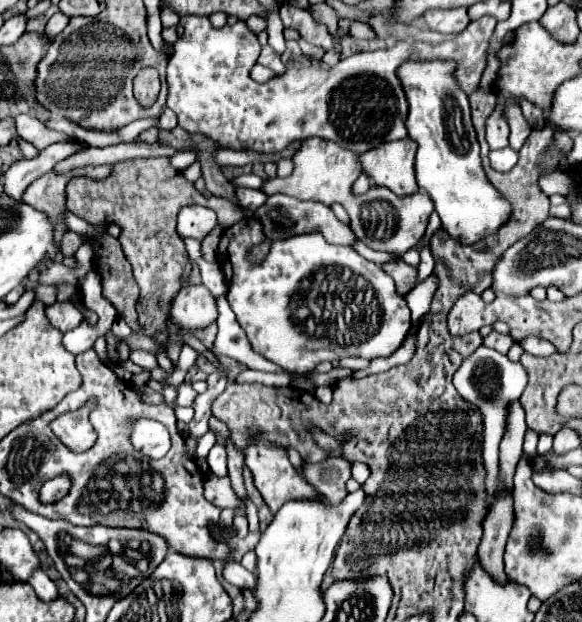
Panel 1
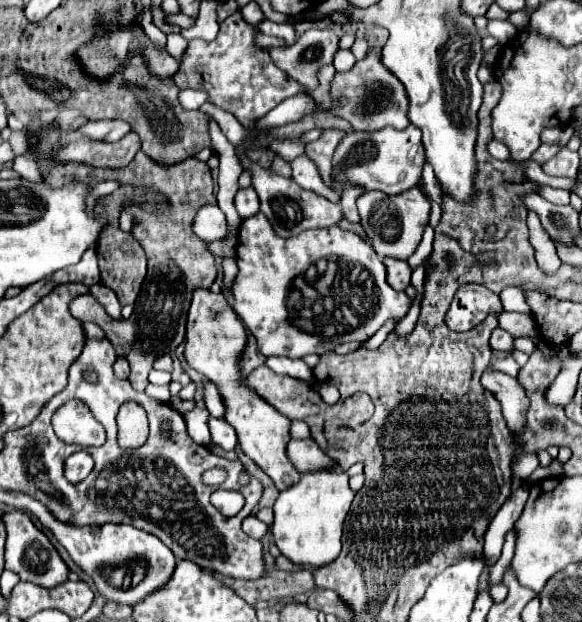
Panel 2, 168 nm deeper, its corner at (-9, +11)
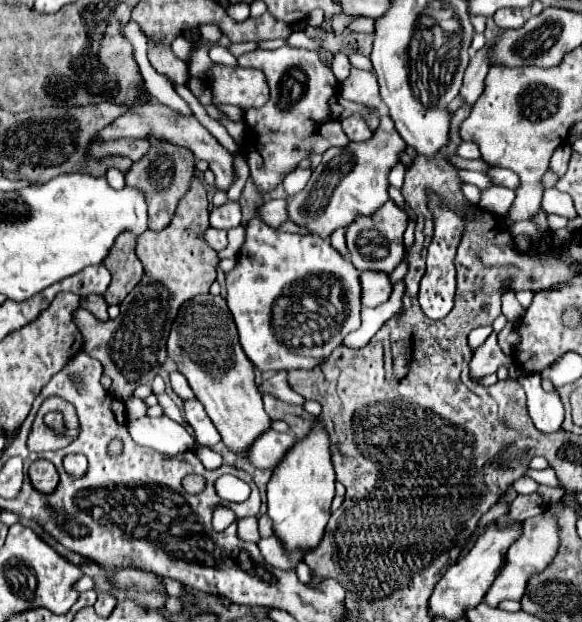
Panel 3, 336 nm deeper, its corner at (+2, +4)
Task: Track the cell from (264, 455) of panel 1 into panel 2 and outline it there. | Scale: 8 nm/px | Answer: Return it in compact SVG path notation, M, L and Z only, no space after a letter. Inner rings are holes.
M195 288L191 308L189 308L189 318L187 318L185 358L191 368L205 374L209 380L213 380L219 386L221 396L227 404L225 418L235 428L241 450L273 480L277 490L283 492L289 486L297 484L297 480L301 478L301 474L297 472L297 468L287 456L287 444L291 440L289 434L291 420L287 420L265 400L261 400L255 392L251 392L241 384L237 362L245 348L245 342L247 342L245 328L233 314L227 298L223 294L213 294L207 288Z

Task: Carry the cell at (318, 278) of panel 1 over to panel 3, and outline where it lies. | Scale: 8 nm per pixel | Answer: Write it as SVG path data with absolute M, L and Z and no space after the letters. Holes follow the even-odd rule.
M258 217L246 227L246 243L234 271L226 275L226 287L226 301L238 327L240 345L260 371L312 369L350 331L360 327L362 307L356 267L328 239L274 231ZM320 295L324 297L324 313L308 313L308 309L320 307Z

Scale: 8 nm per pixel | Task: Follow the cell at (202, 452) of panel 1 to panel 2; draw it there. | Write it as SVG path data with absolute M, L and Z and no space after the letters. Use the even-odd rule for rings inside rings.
M195 408L187 414L183 414L185 424L187 424L187 432L189 436L201 444L201 446L209 446L211 444L211 434L209 434L209 412L207 408Z

